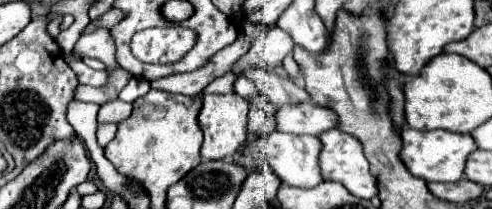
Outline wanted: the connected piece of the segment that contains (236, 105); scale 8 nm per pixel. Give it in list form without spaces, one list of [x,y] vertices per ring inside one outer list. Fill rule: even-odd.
[[[205,94],[203,108],[199,112],[199,126],[203,130],[203,146],[201,156],[205,160],[221,160],[235,154],[247,138],[247,110],[249,102],[237,94]]]

